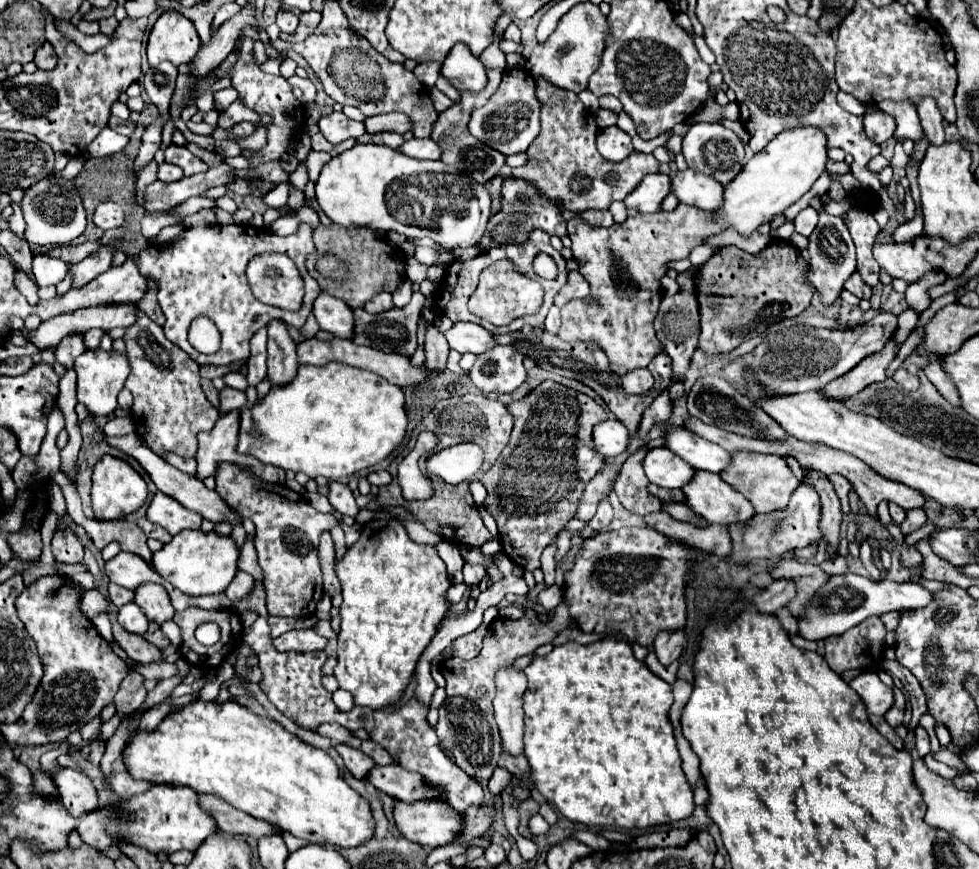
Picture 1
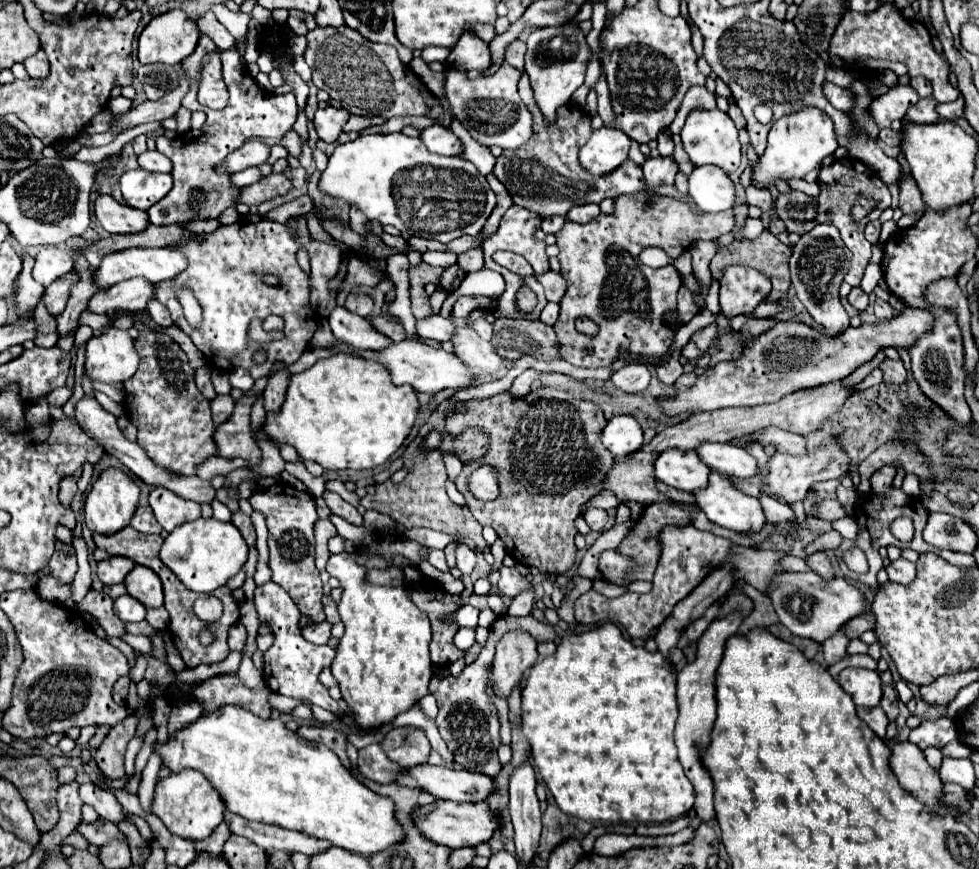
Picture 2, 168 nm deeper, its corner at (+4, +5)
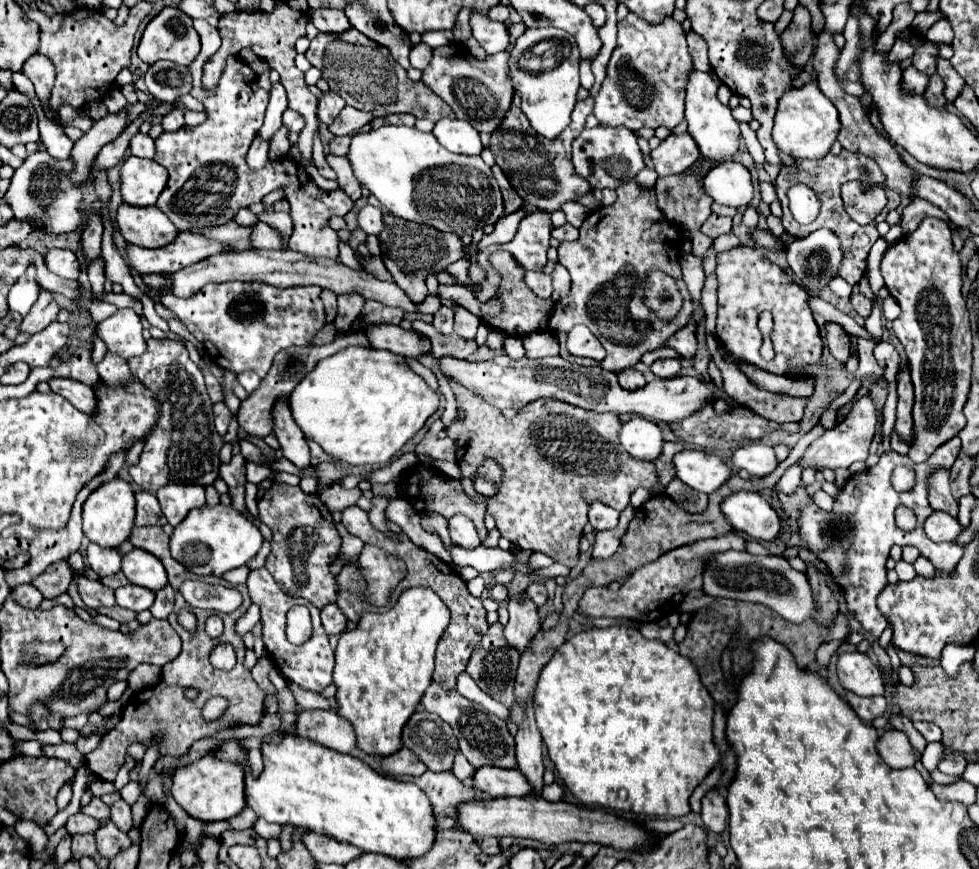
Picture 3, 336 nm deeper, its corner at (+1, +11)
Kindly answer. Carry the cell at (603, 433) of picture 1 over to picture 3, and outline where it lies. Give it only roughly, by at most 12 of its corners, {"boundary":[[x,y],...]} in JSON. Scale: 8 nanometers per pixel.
{"boundary":[[632,416],[620,442],[632,458],[654,462],[664,446],[660,426]]}

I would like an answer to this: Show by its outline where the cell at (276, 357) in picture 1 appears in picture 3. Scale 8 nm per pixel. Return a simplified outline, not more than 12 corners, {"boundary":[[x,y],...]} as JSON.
{"boundary":[[284,400],[276,404],[274,434],[282,456],[310,468],[306,438]]}

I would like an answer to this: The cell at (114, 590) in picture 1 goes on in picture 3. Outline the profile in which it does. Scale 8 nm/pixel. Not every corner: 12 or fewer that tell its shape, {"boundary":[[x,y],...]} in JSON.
{"boundary":[[122,572],[102,578],[104,586],[116,590],[126,586],[128,578]]}

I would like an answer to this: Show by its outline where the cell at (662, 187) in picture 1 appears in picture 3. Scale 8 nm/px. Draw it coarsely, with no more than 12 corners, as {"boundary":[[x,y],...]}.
{"boundary":[[670,132],[652,162],[660,178],[684,172],[700,150],[688,132]]}

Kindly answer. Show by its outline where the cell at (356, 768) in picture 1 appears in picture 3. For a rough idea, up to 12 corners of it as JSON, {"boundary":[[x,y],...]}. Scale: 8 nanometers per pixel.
{"boundary":[[408,748],[382,758],[388,776],[420,776],[428,768]]}

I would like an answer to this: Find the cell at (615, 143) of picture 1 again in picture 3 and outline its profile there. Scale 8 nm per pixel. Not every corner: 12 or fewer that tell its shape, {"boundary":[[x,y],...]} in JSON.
{"boundary":[[582,130],[574,170],[616,190],[646,166],[634,132]]}

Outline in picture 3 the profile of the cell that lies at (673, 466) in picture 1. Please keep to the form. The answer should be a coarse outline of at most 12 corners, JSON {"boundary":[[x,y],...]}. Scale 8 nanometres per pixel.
{"boundary":[[682,450],[676,476],[710,494],[730,480],[732,468],[704,450]]}

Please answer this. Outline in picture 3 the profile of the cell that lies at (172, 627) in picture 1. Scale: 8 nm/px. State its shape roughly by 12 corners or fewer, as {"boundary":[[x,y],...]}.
{"boundary":[[88,544],[88,566],[104,576],[120,570],[116,550]]}

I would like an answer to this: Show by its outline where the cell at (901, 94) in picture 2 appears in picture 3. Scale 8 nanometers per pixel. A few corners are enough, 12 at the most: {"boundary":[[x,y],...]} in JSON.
{"boundary":[[908,66],[902,86],[908,94],[924,94],[928,76]]}

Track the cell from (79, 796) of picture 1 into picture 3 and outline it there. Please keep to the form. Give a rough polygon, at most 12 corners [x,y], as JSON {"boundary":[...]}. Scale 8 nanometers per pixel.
{"boundary":[[120,800],[112,806],[112,822],[130,832],[130,806]]}

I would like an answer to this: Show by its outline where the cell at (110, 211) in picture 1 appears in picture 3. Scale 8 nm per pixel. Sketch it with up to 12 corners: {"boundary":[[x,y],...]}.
{"boundary":[[120,204],[122,236],[142,248],[162,248],[178,230],[156,206]]}

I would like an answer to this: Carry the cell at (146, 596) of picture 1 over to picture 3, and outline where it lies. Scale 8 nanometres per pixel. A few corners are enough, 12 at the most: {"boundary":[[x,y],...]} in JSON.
{"boundary":[[140,548],[122,554],[132,584],[158,592],[168,582],[162,562]]}

